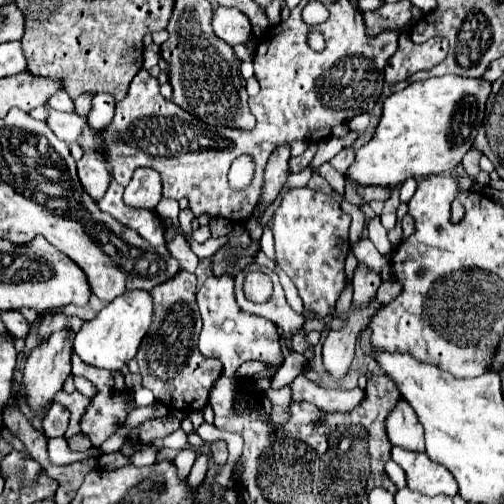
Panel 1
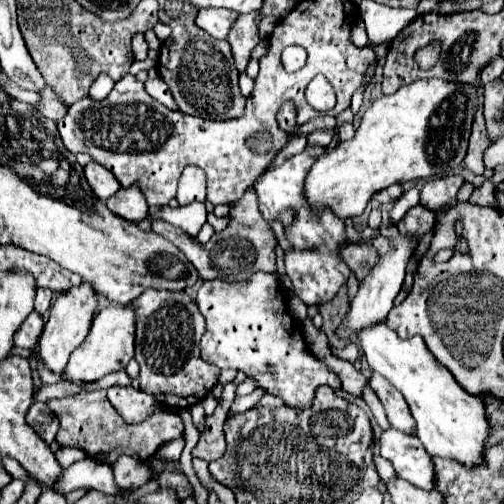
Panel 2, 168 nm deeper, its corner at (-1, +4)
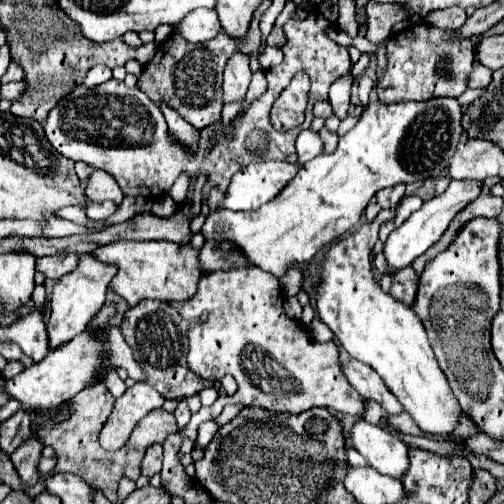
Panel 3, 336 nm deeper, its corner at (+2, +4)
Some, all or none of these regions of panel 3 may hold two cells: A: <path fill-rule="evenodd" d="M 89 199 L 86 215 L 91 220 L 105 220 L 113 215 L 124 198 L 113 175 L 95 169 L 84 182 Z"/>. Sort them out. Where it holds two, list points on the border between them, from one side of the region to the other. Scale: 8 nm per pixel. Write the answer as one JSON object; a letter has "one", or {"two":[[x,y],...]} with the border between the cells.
{"A":{"two":[[89,201],[110,199],[118,204]]}}

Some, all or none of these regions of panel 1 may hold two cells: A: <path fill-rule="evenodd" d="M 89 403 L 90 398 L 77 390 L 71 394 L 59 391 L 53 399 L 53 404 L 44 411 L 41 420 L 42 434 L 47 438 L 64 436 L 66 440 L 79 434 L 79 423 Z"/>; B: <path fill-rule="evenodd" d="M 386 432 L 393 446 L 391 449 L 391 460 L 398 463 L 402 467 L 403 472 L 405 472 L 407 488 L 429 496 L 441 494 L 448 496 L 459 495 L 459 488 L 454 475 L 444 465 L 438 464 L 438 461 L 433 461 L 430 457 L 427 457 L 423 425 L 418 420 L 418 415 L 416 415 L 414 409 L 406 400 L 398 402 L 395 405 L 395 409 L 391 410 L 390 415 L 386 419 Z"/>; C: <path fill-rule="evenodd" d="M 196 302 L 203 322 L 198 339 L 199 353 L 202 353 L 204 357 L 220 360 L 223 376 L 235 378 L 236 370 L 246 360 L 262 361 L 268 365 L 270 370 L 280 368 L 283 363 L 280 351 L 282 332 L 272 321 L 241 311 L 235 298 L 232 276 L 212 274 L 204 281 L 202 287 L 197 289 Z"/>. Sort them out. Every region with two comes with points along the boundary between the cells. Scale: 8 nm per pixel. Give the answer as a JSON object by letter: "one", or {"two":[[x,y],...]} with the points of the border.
{"A":{"two":[[53,402],[61,403],[70,413],[67,428],[62,435]]},"B":{"two":[[393,446],[396,445],[409,450],[424,452]]},"C":"one"}

